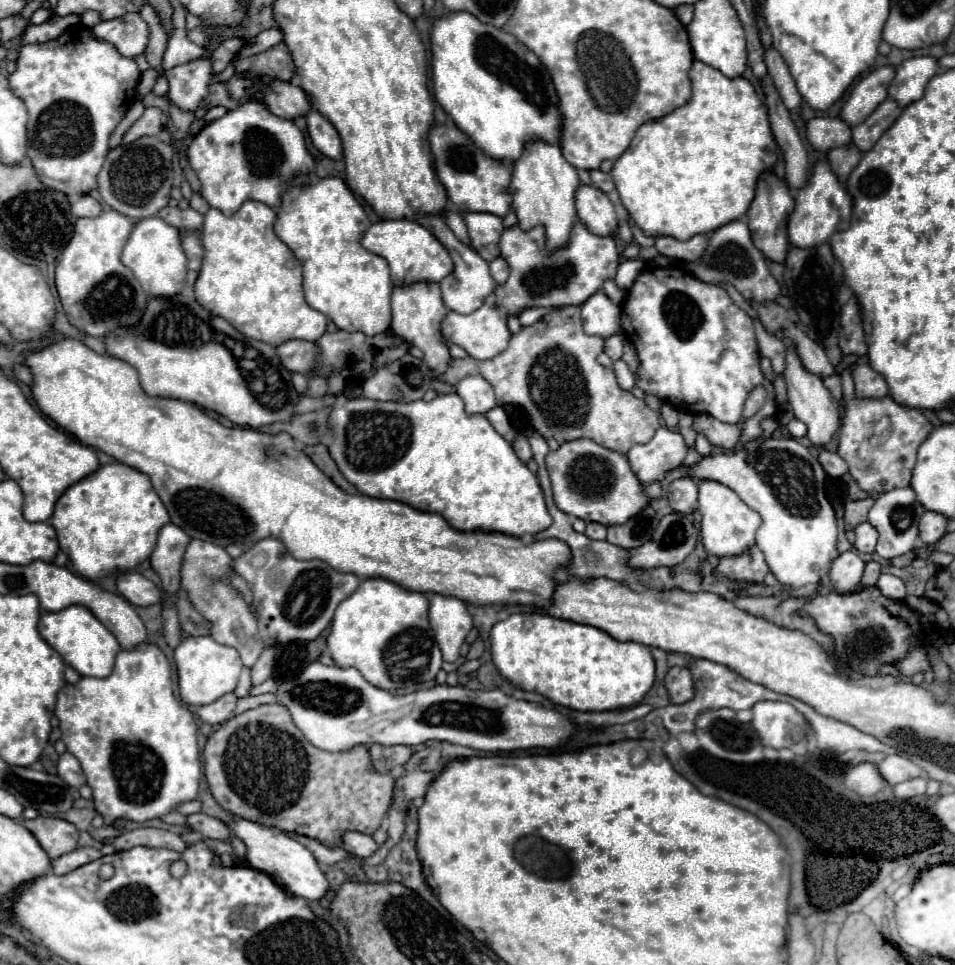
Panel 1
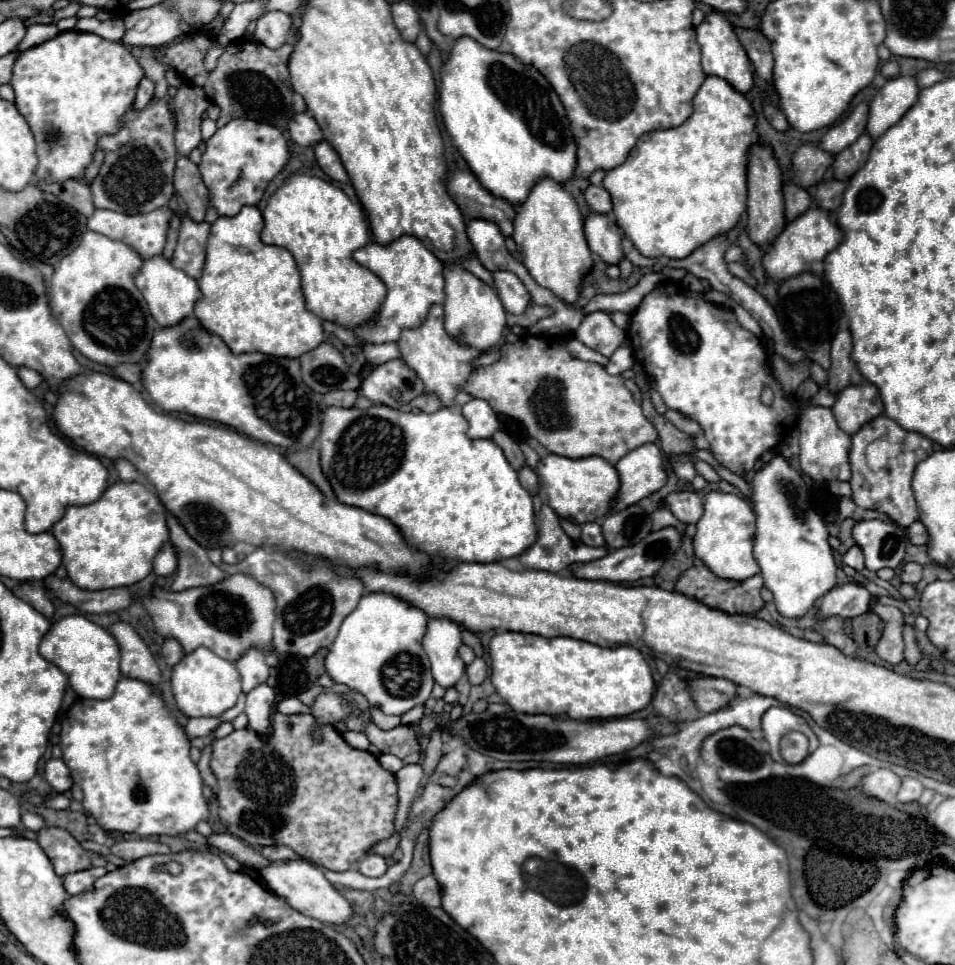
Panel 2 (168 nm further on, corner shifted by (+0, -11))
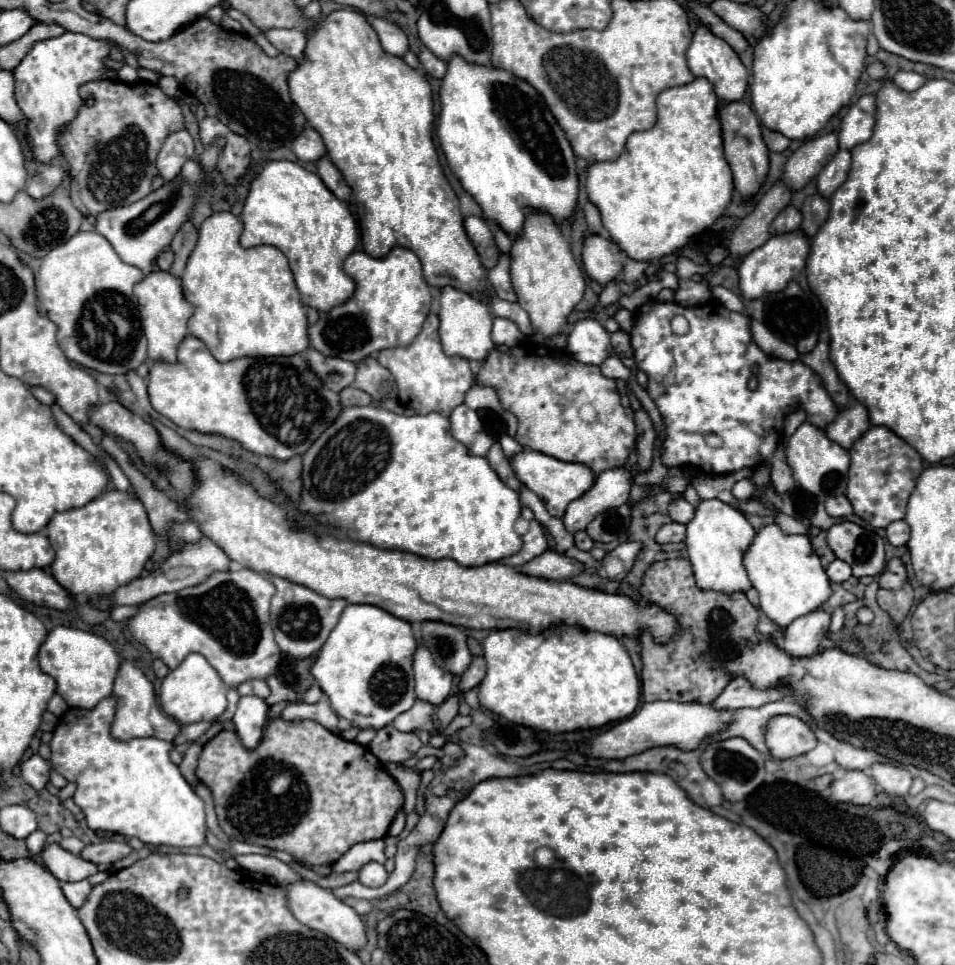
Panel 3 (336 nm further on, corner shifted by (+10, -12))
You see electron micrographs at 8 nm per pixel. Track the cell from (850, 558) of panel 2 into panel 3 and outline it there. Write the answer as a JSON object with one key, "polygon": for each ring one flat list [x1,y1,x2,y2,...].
{"polygon":[[834,560,828,568,826,568,826,574,830,578,830,582,836,582,836,584,842,584,846,582,850,576,852,576,852,568,842,562,842,560]]}

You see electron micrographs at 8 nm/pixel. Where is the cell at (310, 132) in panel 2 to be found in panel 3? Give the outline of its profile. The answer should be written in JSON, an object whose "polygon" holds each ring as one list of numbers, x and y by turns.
{"polygon":[[304,128,304,132,292,142,294,154,298,156,298,160,302,162,316,162,318,158,322,158,326,154,326,146,320,138,320,134,314,128]]}

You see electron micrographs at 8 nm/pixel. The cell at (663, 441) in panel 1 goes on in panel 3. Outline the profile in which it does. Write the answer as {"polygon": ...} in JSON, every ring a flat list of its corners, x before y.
{"polygon":[[612,468,596,476,592,488,568,504,562,522,570,534,584,530,592,518,608,508,618,508,628,502,632,474,626,468]]}

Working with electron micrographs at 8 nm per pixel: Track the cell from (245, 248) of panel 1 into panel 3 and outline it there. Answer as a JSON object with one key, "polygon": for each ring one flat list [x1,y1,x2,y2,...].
{"polygon":[[216,212,204,220,200,238,194,252,188,258,182,274,184,298,194,306,194,316,188,322,192,336,200,338,218,362,230,362,244,356,294,356,308,350,308,322,306,308,300,302,296,282,292,278,286,256,274,246,242,248,238,238,242,234,242,222,230,212]]}

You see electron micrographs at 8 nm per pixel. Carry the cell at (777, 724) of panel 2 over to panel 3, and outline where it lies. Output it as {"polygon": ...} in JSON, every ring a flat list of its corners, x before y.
{"polygon":[[776,716,768,722,766,746,774,758,794,758,806,754,816,744,812,728,796,716]]}

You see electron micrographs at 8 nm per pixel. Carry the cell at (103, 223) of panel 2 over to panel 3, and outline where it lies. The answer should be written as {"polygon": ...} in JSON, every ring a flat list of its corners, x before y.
{"polygon":[[188,160,182,166,180,176,182,176,182,182,168,182,168,184,160,186,158,190,152,190,146,198,142,198,130,206,106,210,106,212,98,214,98,218,96,218,96,230,112,244,112,248,116,250,120,260,126,264,138,266,144,274,152,272,152,264,154,264,156,256,166,246,170,246,170,242,172,242,174,234,180,230,180,226,190,220,192,208,202,194,206,174,202,174,202,166,196,160]]}

